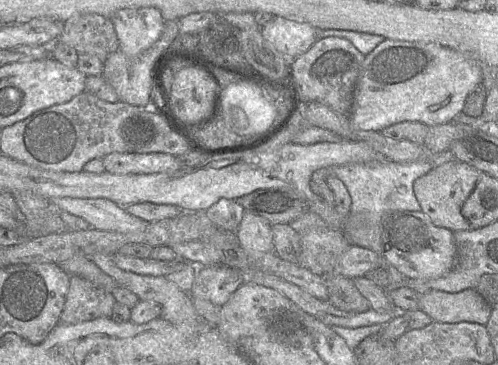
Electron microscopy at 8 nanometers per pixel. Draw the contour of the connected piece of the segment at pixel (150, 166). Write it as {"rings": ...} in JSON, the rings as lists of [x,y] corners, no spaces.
{"rings":[[[118,153],[103,157],[105,172],[118,175],[174,173],[182,167],[178,156],[166,153]]]}

